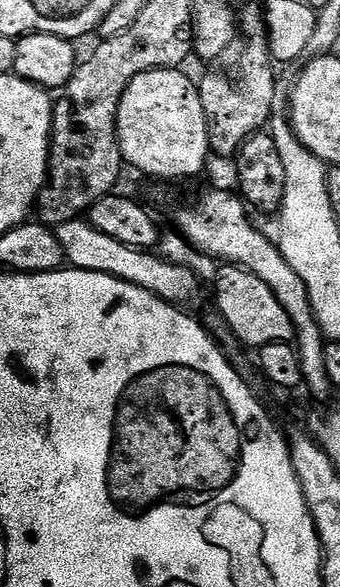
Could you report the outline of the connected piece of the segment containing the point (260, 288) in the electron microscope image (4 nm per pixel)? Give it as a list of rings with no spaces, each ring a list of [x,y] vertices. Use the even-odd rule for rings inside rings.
[[[222,265],[214,279],[214,299],[218,302],[217,314],[230,326],[231,333],[237,337],[239,344],[246,343],[251,349],[257,349],[273,343],[294,343],[294,326],[292,317],[276,301],[276,293],[268,289],[260,277],[237,265]]]

